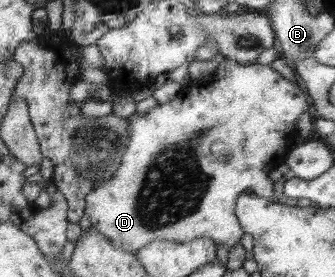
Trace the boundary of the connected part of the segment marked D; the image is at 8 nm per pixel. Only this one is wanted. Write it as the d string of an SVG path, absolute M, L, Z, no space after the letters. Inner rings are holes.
M223 58L217 66L215 73L205 76L199 81L190 81L181 87L175 99L164 104L157 104L146 114L139 116L137 112L129 117L128 125L130 136L128 147L124 154L123 161L116 174L95 190L89 192L87 197L87 209L85 215L89 215L91 226L101 232L107 240L113 241L113 245L121 248L121 252L136 252L141 250L149 243L157 242L157 240L171 240L175 243L188 243L198 238L208 238L216 243L216 246L225 244L227 250L235 248L237 244L241 244L241 239L245 239L244 228L236 219L236 203L239 197L245 193L261 196L262 199L276 201L275 191L273 191L274 181L269 175L273 175L273 171L277 171L277 167L281 167L285 163L288 153L297 147L297 137L301 135L301 119L305 119L305 115L313 115L313 98L306 90L306 86L302 85L301 79L297 78L297 83L293 79L286 79L285 75L281 75L281 71L277 71L277 67L271 64L242 64L237 60Z

